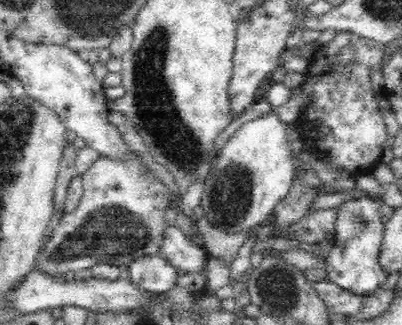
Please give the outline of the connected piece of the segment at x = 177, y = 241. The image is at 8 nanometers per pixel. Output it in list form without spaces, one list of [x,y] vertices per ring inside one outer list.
[[[167,227],[167,239],[163,243],[163,252],[167,252],[171,264],[184,274],[206,271],[208,252],[201,245],[192,244],[179,227]]]

